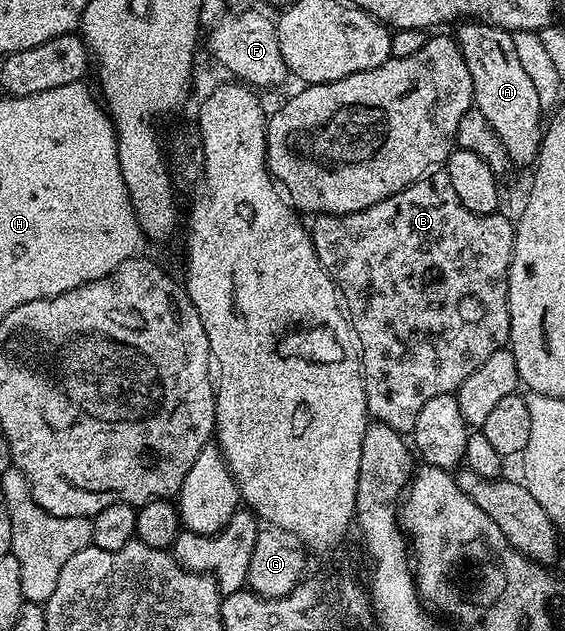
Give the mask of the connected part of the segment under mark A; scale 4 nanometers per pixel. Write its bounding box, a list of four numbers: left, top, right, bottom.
[455,19,543,166]

